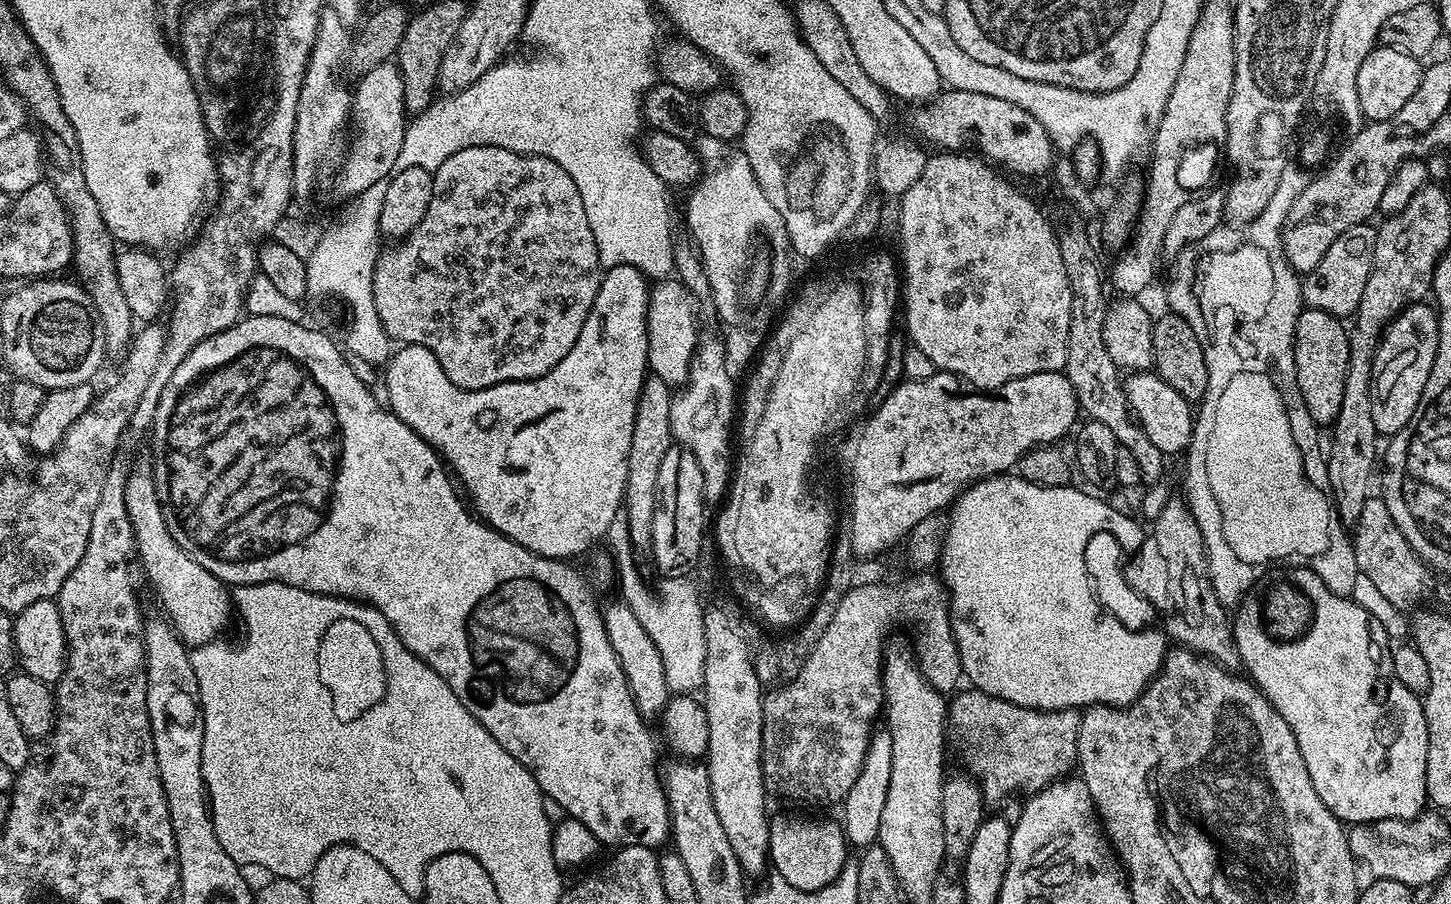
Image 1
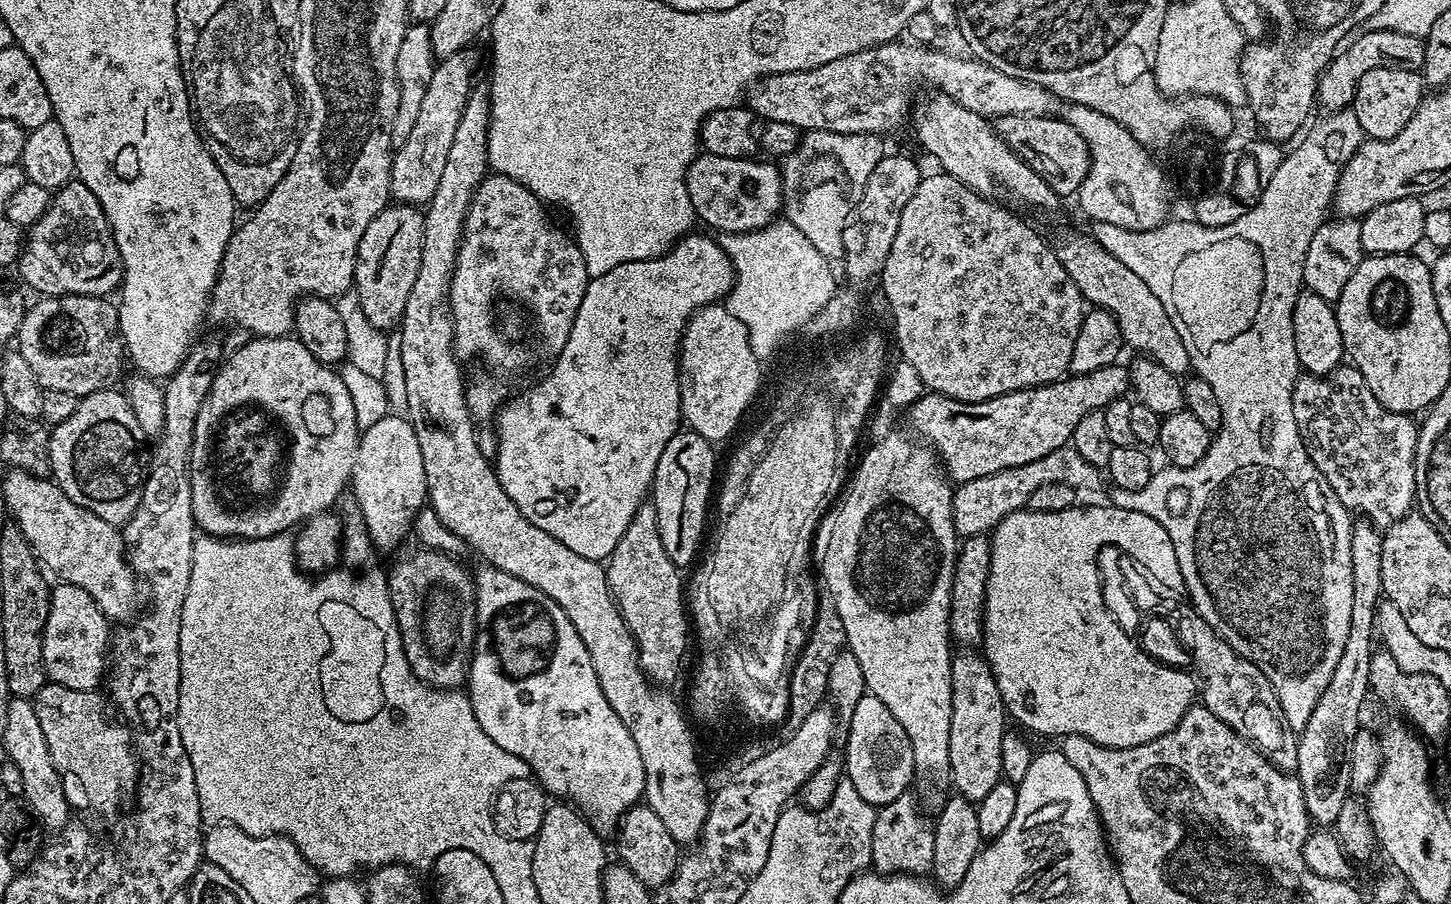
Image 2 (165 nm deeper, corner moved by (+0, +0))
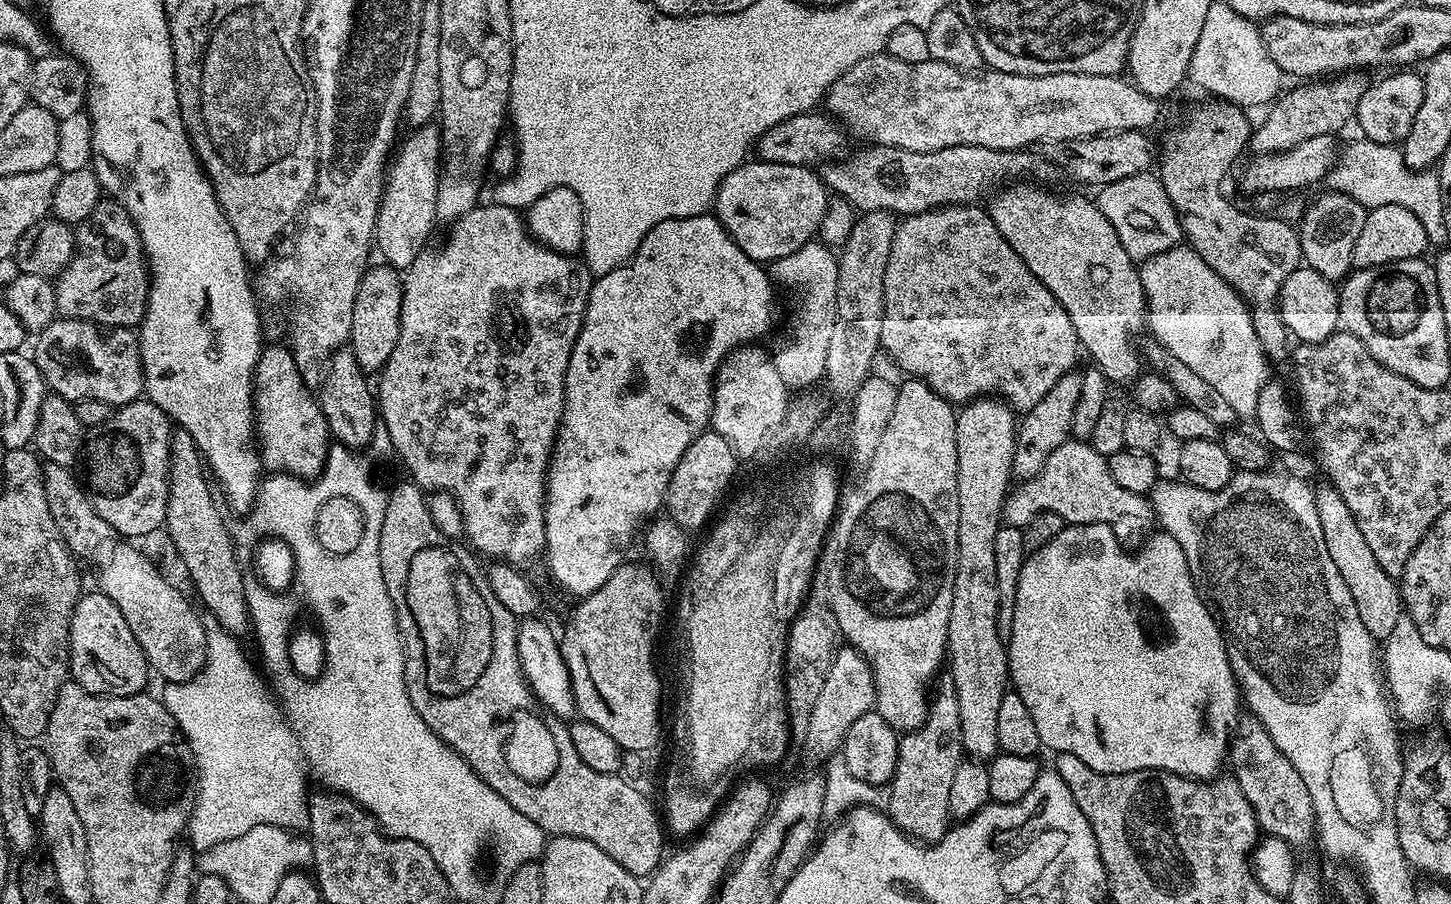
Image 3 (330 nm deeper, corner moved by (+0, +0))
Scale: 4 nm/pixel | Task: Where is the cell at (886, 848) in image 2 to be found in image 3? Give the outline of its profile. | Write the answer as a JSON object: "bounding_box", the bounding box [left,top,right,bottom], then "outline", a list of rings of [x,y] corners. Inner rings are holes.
{"bounding_box":[886,675,966,844],"outline":[[[941,675],[939,680],[940,693],[931,697],[928,721],[921,728],[900,736],[896,775],[890,781],[890,791],[886,796],[886,812],[893,824],[905,836],[924,844],[935,844],[948,832],[950,782],[954,782],[954,774],[966,756],[956,687],[951,675]]]}

